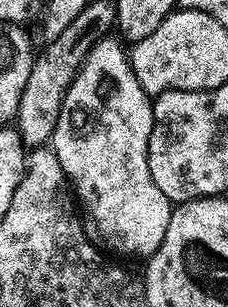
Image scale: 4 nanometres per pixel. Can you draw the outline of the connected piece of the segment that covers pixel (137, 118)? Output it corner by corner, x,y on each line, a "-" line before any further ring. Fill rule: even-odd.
112,37
99,38
76,72
59,110
52,148
56,152
56,160
60,160
60,168
64,168
73,193
81,199
80,206
85,217
90,217
102,229
97,241
107,251
115,250
110,251
115,255
131,254
134,258
146,260
158,251
164,240
164,232
168,232
172,203
166,199
164,192
160,192
160,188
156,188
148,168
148,140
152,136
154,103
151,95
144,92
140,80
136,80
130,55
125,49
122,51
123,43
117,37

